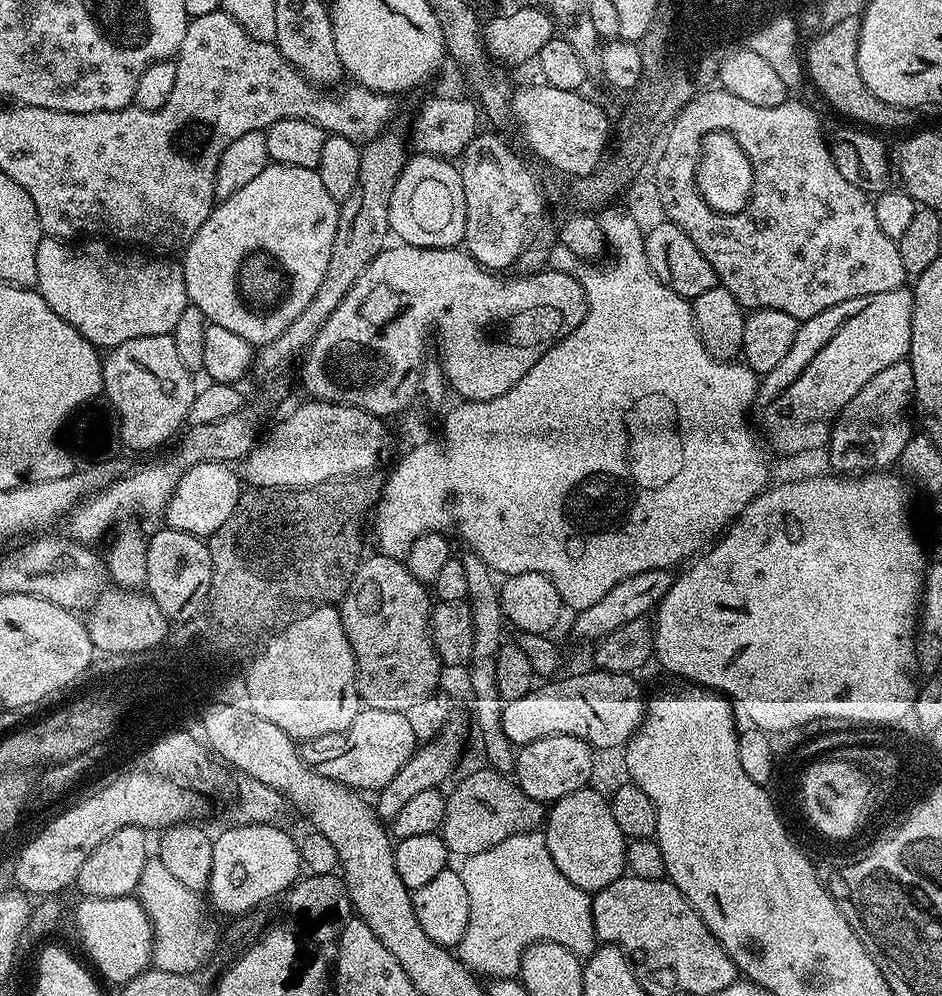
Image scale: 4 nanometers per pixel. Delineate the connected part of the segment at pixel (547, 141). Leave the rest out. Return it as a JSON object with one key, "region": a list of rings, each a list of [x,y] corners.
{"region":[[[545,82],[517,87],[512,94],[510,116],[516,119],[528,148],[540,160],[545,160],[552,168],[565,172],[568,178],[590,175],[600,167],[610,148],[610,130],[608,134],[607,116],[579,91],[556,89]]]}

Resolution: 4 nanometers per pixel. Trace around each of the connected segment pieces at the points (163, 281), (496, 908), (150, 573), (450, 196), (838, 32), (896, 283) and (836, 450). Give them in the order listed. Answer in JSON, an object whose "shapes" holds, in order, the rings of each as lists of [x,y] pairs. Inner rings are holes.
{"shapes":[[[[55,238],[41,239],[38,246],[38,254],[36,255],[36,282],[35,287],[38,289],[40,297],[43,298],[50,306],[50,310],[54,310],[54,314],[58,314],[58,318],[62,318],[70,326],[74,326],[74,330],[78,330],[78,334],[86,337],[90,343],[96,345],[100,350],[111,350],[117,348],[122,342],[130,342],[134,338],[146,338],[147,336],[167,336],[174,330],[174,325],[178,323],[178,318],[182,314],[182,310],[186,310],[188,305],[188,291],[186,290],[186,278],[184,277],[183,267],[179,263],[176,264],[172,260],[155,260],[155,255],[144,254],[148,256],[127,256],[124,252],[108,252],[108,248],[104,244],[80,244],[84,242],[65,242]]],[[[543,831],[523,832],[514,838],[506,838],[506,842],[498,842],[498,846],[482,850],[482,854],[467,857],[463,864],[464,868],[461,867],[459,873],[470,897],[470,922],[466,934],[462,934],[458,955],[477,977],[488,976],[492,980],[519,977],[522,954],[531,944],[543,940],[558,942],[558,946],[566,946],[566,950],[581,958],[592,955],[598,944],[592,917],[592,896],[574,886],[574,882],[570,882],[570,878],[566,878],[566,874],[554,866],[554,858],[550,858]]],[[[160,526],[156,533],[148,536],[146,550],[146,592],[158,602],[158,610],[166,614],[169,621],[183,622],[198,614],[203,606],[211,582],[211,558],[207,543],[194,534],[186,534],[186,530],[174,530]]],[[[423,154],[409,155],[408,160],[404,164],[402,174],[398,174],[398,182],[394,186],[394,194],[390,194],[390,222],[389,229],[397,236],[397,241],[413,244],[419,248],[455,248],[463,241],[464,231],[466,230],[466,197],[463,193],[463,182],[460,177],[459,167],[451,159],[442,156],[426,156]]],[[[857,17],[845,18],[832,28],[824,28],[816,39],[806,48],[806,76],[818,91],[824,95],[824,100],[836,112],[845,116],[845,121],[855,122],[860,126],[867,126],[872,130],[880,128],[908,128],[911,129],[917,113],[911,108],[899,108],[897,104],[882,102],[862,82],[862,74],[858,74],[858,34],[860,22]]],[[[722,87],[713,88],[713,92],[697,91],[692,102],[675,119],[667,152],[660,161],[657,192],[667,219],[677,224],[686,238],[702,250],[702,258],[714,266],[719,287],[730,290],[745,310],[782,310],[782,314],[790,314],[797,322],[813,318],[848,299],[905,287],[909,275],[902,266],[899,243],[886,238],[878,226],[869,193],[854,186],[854,182],[846,182],[838,166],[834,166],[819,114],[800,98],[789,98],[773,108],[763,108],[745,102],[738,94],[730,94]],[[708,132],[732,135],[753,167],[752,196],[740,213],[724,216],[714,211],[696,189],[696,163],[701,140]]],[[[893,359],[884,370],[878,371],[878,374],[870,378],[833,422],[832,434],[826,445],[828,460],[836,467],[833,469],[840,474],[867,474],[889,469],[892,466],[890,464],[895,465],[902,450],[906,450],[908,441],[914,435],[912,420],[908,417],[908,407],[913,407],[915,394],[914,370],[907,359]]]]}

